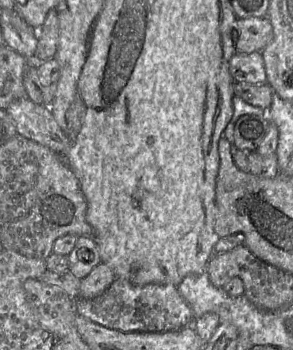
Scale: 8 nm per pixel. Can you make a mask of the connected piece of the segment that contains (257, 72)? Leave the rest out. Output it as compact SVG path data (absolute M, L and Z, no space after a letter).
M261 51L236 53L229 61L229 71L236 83L263 84L267 82Z

